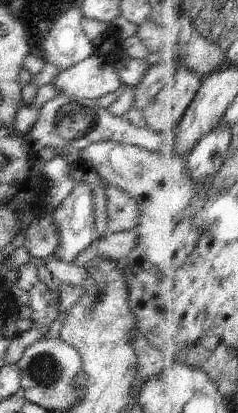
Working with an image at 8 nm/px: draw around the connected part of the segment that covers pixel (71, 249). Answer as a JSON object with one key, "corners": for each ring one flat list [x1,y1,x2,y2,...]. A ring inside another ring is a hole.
{"corners":[[76,183,72,192,59,204,53,217,59,228,61,241,52,257,74,263,75,258,97,239,94,232,94,203,90,186]]}

